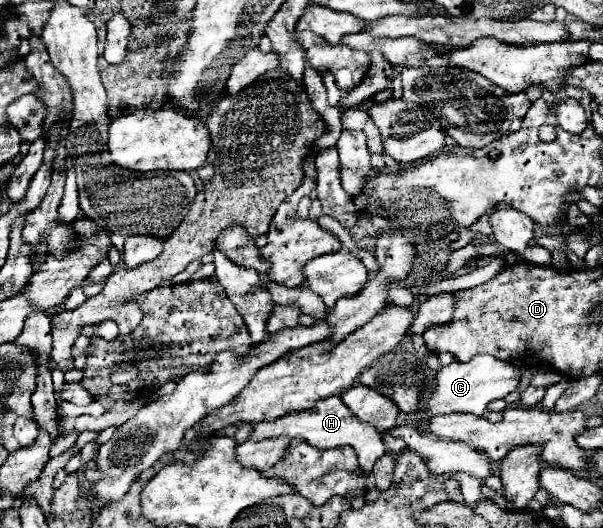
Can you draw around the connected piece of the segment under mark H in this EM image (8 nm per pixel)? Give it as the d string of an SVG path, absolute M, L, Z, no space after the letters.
M341 397L321 399L321 401L317 401L317 405L313 405L313 409L287 413L285 417L279 417L275 421L254 423L250 439L259 442L261 439L273 439L273 437L283 437L283 435L291 437L291 439L303 439L319 449L337 447L337 445L351 445L355 449L359 465L365 473L371 473L375 459L385 453L385 443L383 443L381 433L375 427L371 427L369 423L357 421L353 417L353 413L343 405Z

